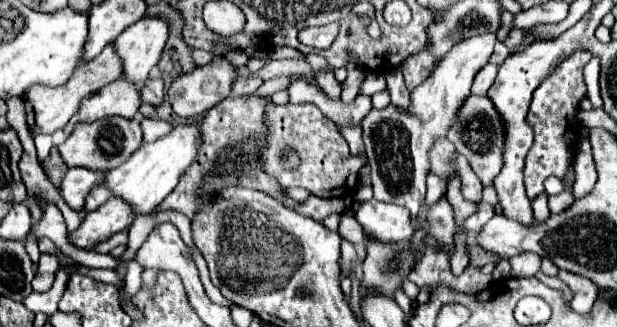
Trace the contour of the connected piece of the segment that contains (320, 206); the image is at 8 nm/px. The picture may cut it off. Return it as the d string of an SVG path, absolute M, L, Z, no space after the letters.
M310 197L308 201L298 205L298 213L304 217L312 217L316 221L324 221L332 213L344 213L352 207L352 197L346 199L320 199Z

